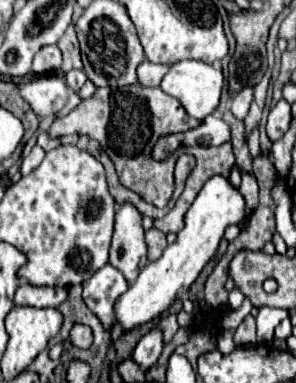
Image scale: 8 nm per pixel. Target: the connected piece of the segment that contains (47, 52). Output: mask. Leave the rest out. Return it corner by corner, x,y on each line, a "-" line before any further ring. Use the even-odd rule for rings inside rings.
48,45
42,47
32,63
32,71
34,73
48,73
48,71
58,71
62,65
62,53
56,45

